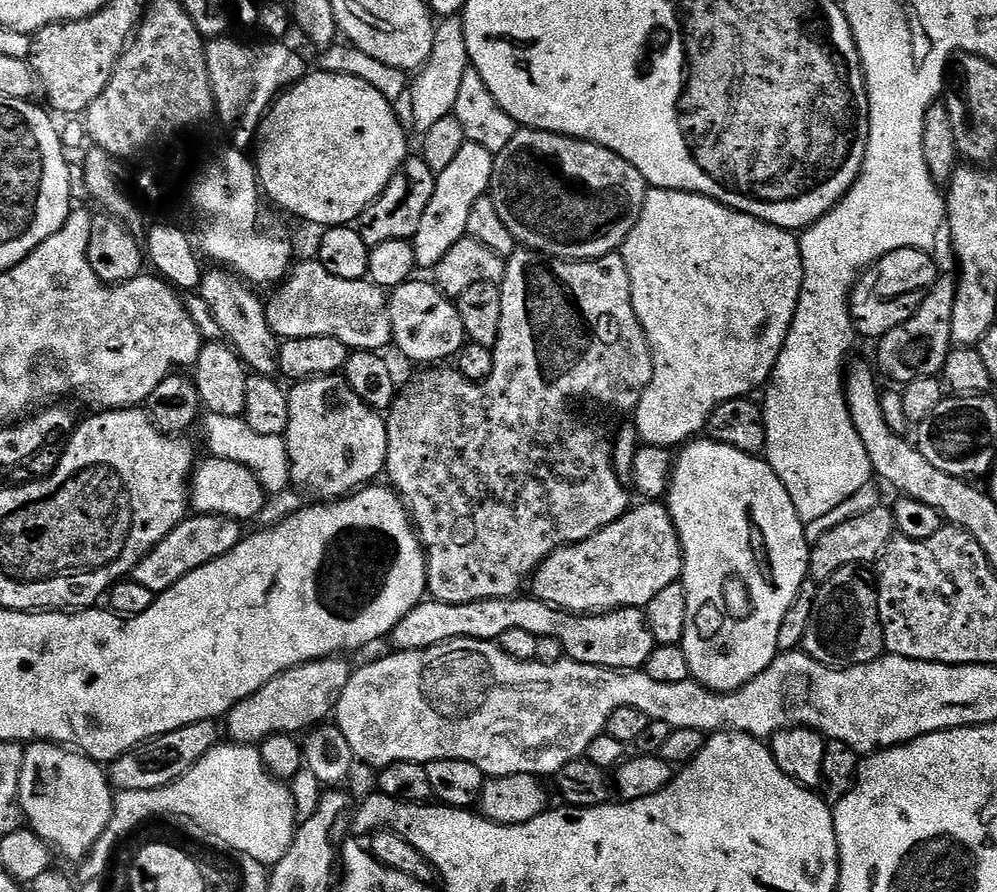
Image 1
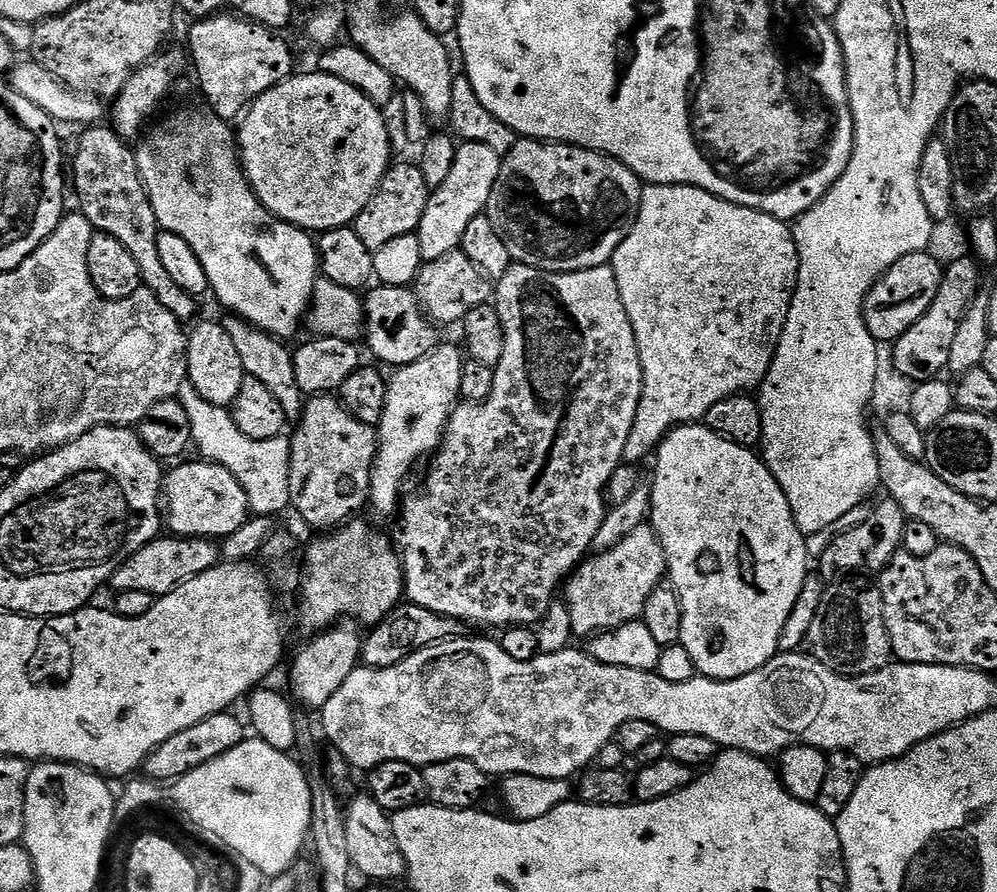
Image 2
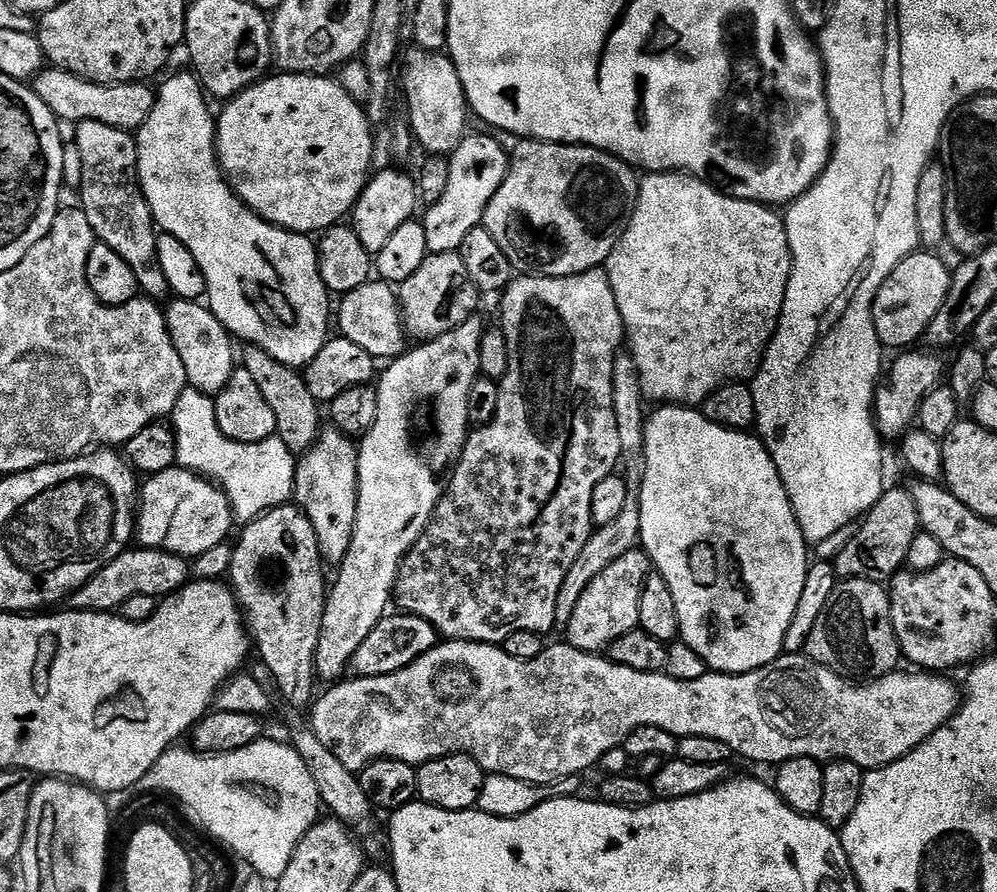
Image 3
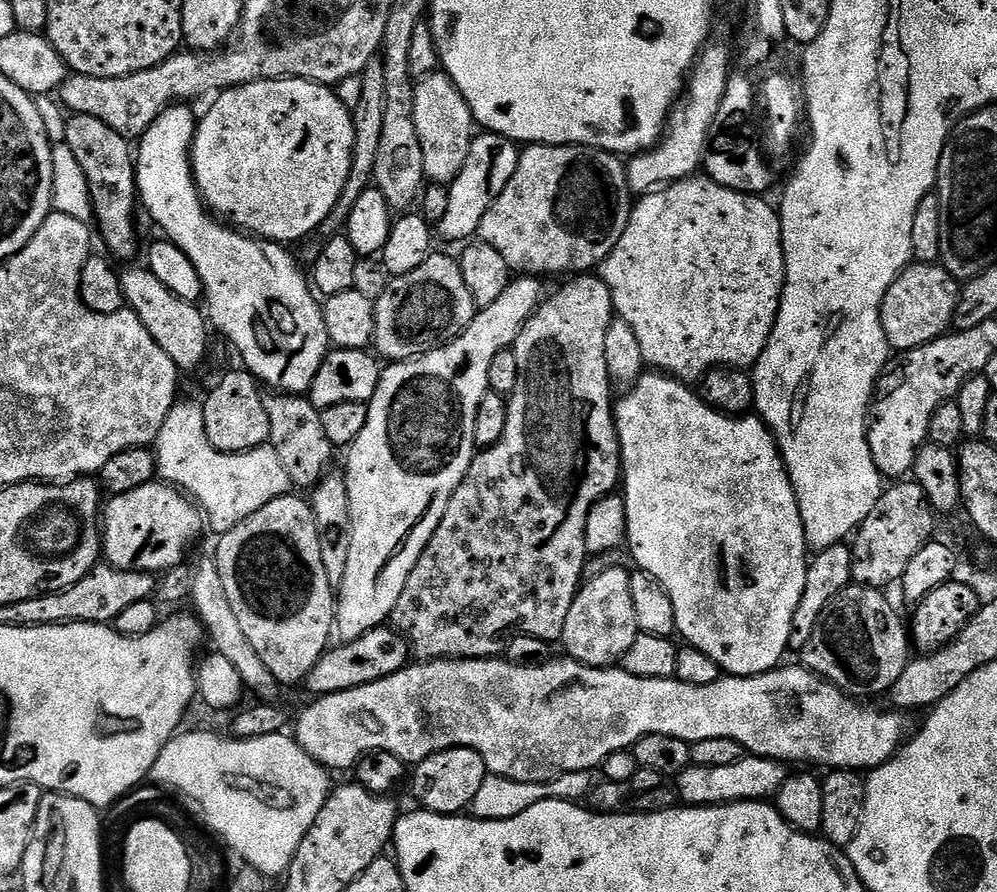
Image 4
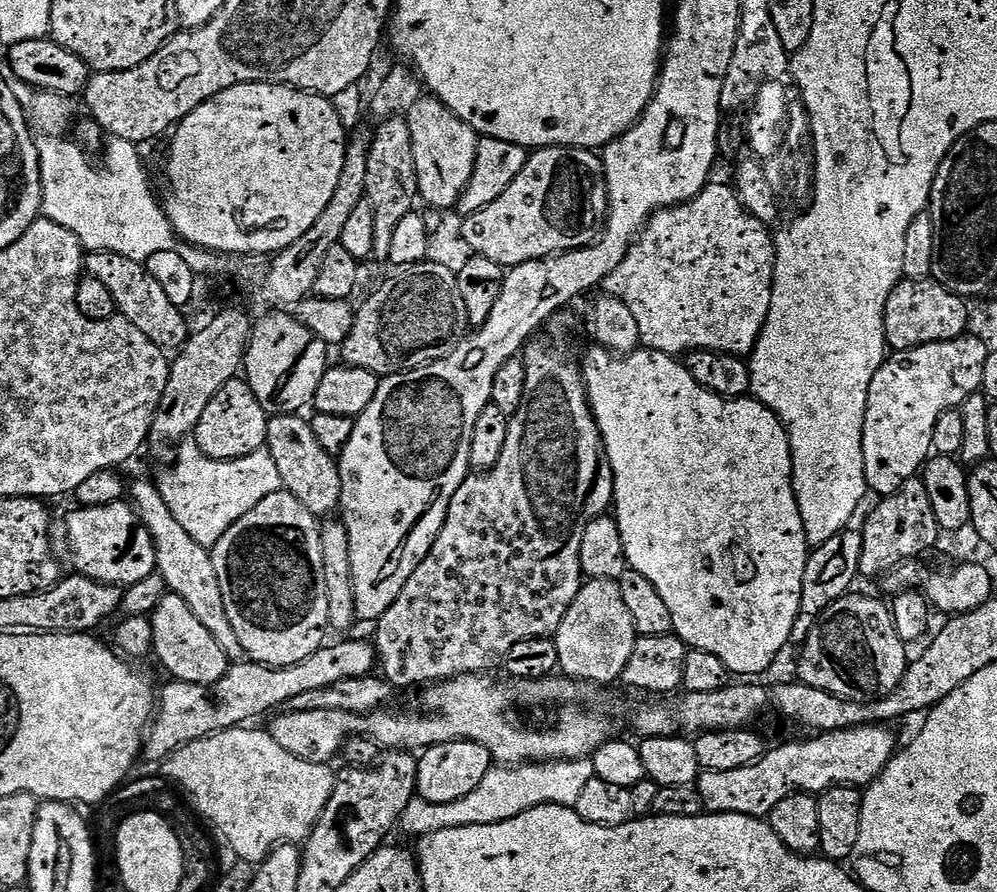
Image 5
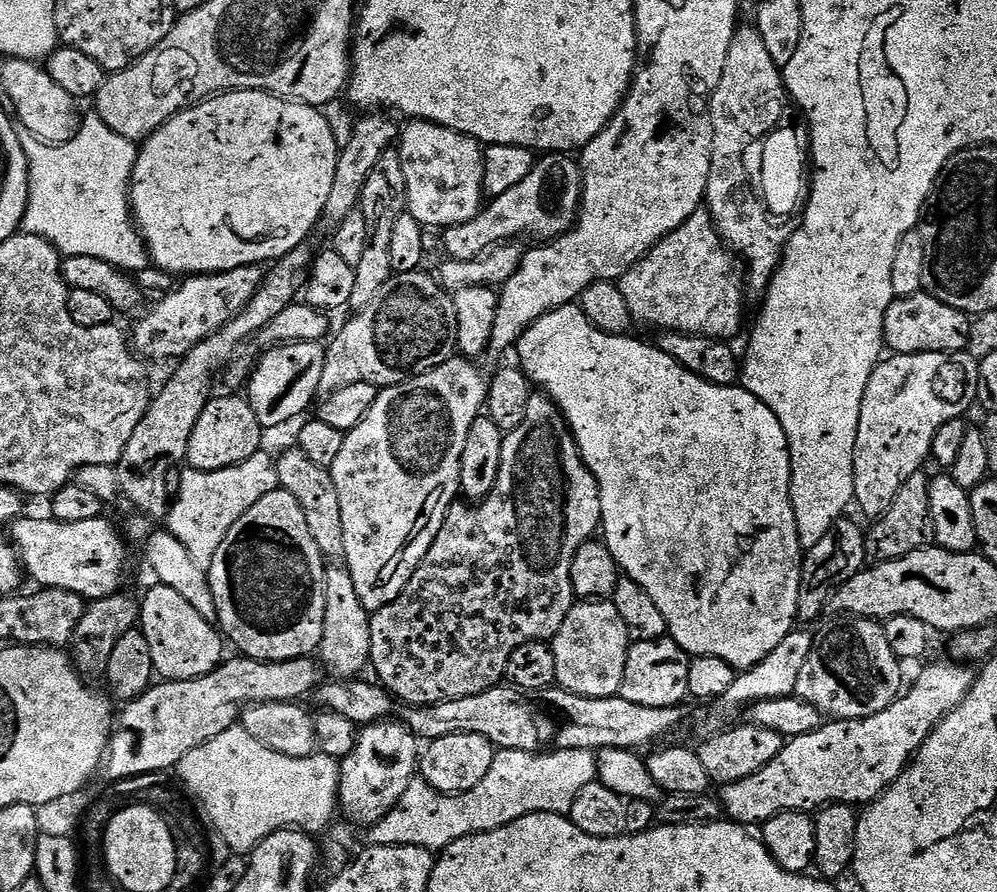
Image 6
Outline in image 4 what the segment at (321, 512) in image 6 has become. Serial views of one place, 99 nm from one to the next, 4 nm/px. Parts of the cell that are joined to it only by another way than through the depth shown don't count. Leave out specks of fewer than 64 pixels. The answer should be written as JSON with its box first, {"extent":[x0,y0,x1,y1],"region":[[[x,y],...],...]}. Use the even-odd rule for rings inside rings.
{"extent":[264,390,334,490],"region":[[[275,390],[264,397],[266,414],[270,418],[270,438],[268,444],[278,454],[290,482],[297,489],[311,490],[324,479],[333,467],[334,449],[326,430],[322,427],[321,409],[315,408],[304,394],[285,394]]]}

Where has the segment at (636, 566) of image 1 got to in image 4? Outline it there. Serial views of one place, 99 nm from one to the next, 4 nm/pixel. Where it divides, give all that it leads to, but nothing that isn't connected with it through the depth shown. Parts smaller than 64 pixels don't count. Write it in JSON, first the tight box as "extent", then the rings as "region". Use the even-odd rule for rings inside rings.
{"extent":[560,566,641,668],"region":[[[609,566],[602,574],[589,576],[581,583],[560,640],[571,659],[595,668],[611,668],[621,663],[634,638],[641,635],[638,618],[634,618],[634,602],[630,599],[629,569]]]}

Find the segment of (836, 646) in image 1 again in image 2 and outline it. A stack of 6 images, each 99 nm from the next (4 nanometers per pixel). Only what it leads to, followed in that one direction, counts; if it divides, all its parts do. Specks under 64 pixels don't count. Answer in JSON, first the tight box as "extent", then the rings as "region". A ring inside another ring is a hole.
{"extent":[806,578,893,676],"region":[[[837,578],[825,587],[824,597],[822,598],[822,606],[818,606],[818,614],[814,614],[814,623],[810,625],[810,634],[806,641],[806,648],[810,655],[818,662],[822,662],[830,670],[834,670],[843,676],[865,676],[871,672],[876,672],[879,668],[884,668],[893,659],[892,643],[888,637],[886,630],[886,618],[884,617],[884,603],[882,602],[882,594],[880,593],[879,583],[868,580],[856,580],[860,578]]]}

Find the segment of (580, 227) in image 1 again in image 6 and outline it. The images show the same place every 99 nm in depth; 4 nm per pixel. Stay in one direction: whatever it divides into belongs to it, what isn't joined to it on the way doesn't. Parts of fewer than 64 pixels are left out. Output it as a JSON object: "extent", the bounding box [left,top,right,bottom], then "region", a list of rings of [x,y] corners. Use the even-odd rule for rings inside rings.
{"extent":[443,152,584,260],"region":[[[563,152],[541,155],[530,174],[526,174],[518,186],[506,190],[506,194],[495,197],[487,206],[481,207],[470,222],[443,229],[443,251],[454,260],[473,260],[495,244],[504,244],[508,240],[528,236],[533,236],[536,242],[557,240],[575,225],[583,197],[584,173],[579,163]]]}

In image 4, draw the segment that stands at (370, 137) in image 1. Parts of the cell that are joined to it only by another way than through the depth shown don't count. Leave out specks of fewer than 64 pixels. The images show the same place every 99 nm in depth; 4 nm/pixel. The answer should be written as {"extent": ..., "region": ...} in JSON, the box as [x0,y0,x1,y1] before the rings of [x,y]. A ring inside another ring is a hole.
{"extent":[192,80,354,242],"region":[[[255,80],[249,84],[241,84],[238,88],[225,88],[216,98],[209,106],[208,113],[199,117],[196,137],[192,143],[192,175],[196,177],[196,186],[200,189],[205,205],[221,217],[229,216],[224,218],[231,221],[239,231],[262,240],[289,242],[288,240],[300,240],[311,232],[313,235],[326,218],[326,214],[334,210],[346,186],[346,178],[350,178],[350,162],[354,154],[354,122],[351,111],[329,85],[315,84],[309,80]]]}

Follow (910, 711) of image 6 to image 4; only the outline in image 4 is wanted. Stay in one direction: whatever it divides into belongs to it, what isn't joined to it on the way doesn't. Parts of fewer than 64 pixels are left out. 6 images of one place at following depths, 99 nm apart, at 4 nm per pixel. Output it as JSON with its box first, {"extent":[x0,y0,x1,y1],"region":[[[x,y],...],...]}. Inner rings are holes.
{"extent":[674,754,790,808],"region":[[[745,754],[730,766],[698,766],[692,764],[682,770],[674,780],[674,791],[679,803],[694,808],[705,808],[711,804],[733,804],[743,800],[767,801],[775,797],[776,791],[790,774],[781,761]]]}

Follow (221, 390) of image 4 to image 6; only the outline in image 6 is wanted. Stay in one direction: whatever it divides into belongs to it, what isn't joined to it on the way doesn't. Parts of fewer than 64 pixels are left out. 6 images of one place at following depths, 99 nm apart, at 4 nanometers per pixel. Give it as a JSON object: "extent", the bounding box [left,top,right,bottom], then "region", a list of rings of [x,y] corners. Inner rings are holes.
{"extent":[187,394,266,472],"region":[[[228,394],[209,400],[206,410],[202,410],[202,418],[194,426],[194,434],[190,434],[187,467],[197,468],[203,472],[222,470],[230,466],[238,466],[246,462],[255,452],[261,451],[260,444],[266,436],[258,418],[252,409],[252,403],[243,395]]]}

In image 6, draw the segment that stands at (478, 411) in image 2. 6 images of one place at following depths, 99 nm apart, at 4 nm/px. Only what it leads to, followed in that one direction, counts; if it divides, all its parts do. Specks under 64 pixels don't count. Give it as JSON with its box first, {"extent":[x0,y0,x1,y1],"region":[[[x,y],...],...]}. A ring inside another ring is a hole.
{"extent":[370,394,602,706],"region":[[[533,394],[530,406],[526,406],[526,422],[518,426],[518,430],[507,433],[502,446],[502,466],[498,470],[498,482],[494,490],[484,500],[479,502],[457,502],[450,506],[446,518],[442,522],[442,530],[438,530],[438,538],[430,546],[426,558],[422,558],[420,568],[414,570],[410,582],[394,598],[392,604],[382,606],[377,612],[371,613],[370,626],[370,661],[371,671],[376,671],[375,679],[391,692],[397,701],[408,706],[418,704],[437,704],[454,698],[466,698],[470,694],[482,694],[486,690],[497,687],[507,677],[510,654],[518,650],[518,646],[526,646],[526,642],[535,640],[551,641],[558,634],[562,622],[566,622],[566,614],[574,603],[572,591],[572,567],[574,554],[597,535],[602,524],[602,498],[600,483],[597,482],[591,469],[572,436],[567,417],[560,413],[559,406],[546,394]]]}

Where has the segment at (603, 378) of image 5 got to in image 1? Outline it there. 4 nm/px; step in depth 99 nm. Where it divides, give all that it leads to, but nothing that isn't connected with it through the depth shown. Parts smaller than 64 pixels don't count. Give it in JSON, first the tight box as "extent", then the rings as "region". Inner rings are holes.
{"extent":[666,438,810,692],"region":[[[696,438],[679,449],[674,460],[672,482],[668,486],[666,507],[672,515],[674,526],[678,530],[680,545],[684,551],[684,575],[682,583],[686,590],[686,634],[684,635],[683,650],[686,662],[690,662],[692,679],[704,685],[712,692],[737,692],[744,688],[758,674],[762,674],[775,662],[780,647],[778,646],[778,630],[782,630],[782,618],[786,618],[786,610],[796,601],[800,587],[809,579],[808,554],[810,545],[804,536],[804,521],[798,518],[794,510],[794,502],[790,502],[790,494],[786,494],[786,486],[774,474],[767,459],[759,455],[751,456],[742,450],[734,450],[734,446],[719,444],[711,438]]]}

